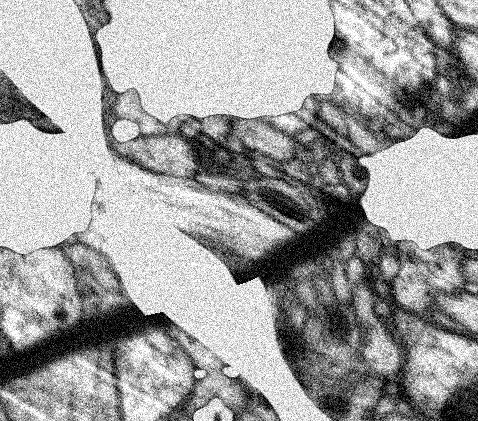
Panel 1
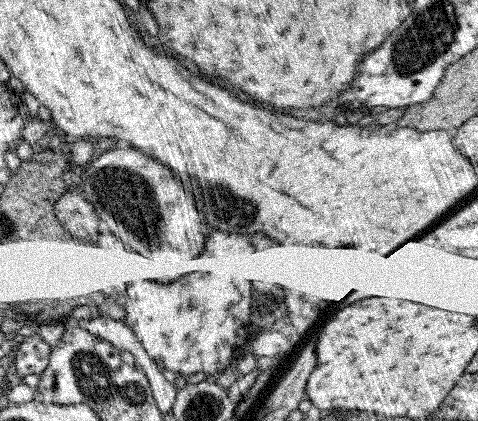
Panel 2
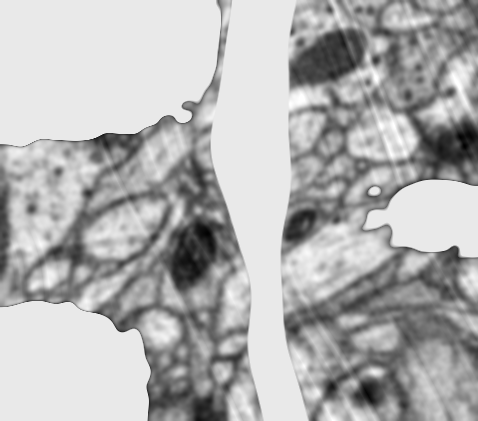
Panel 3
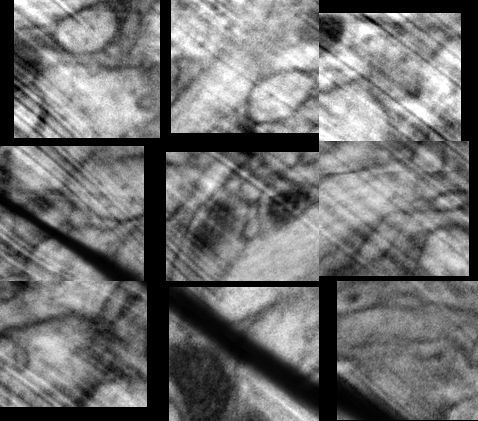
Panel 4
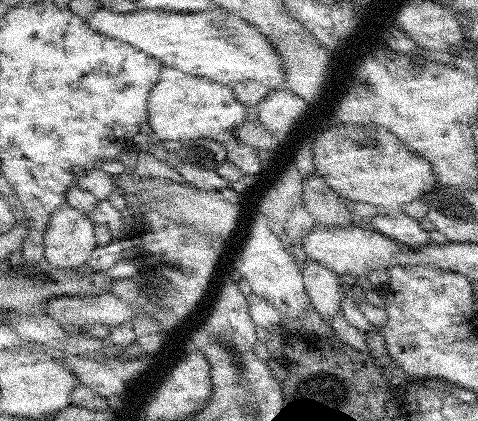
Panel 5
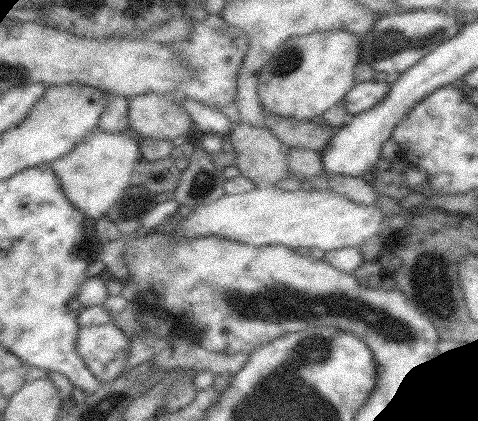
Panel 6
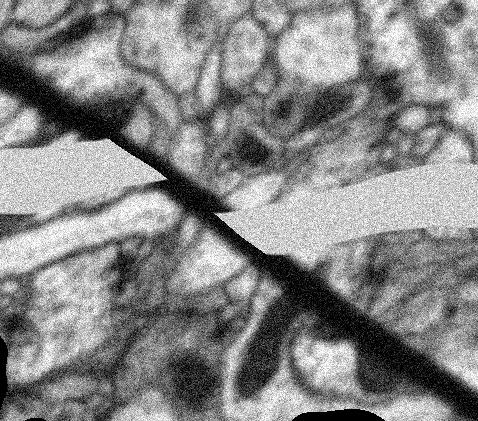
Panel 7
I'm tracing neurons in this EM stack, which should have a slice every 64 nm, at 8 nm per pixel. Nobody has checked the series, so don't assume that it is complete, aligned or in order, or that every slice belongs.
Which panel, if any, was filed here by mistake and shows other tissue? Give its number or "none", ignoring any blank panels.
2

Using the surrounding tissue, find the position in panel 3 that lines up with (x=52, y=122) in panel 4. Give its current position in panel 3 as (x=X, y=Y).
(x=14, y=193)

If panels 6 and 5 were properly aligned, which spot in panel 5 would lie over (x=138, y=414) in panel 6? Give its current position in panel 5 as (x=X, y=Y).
(x=54, y=307)

